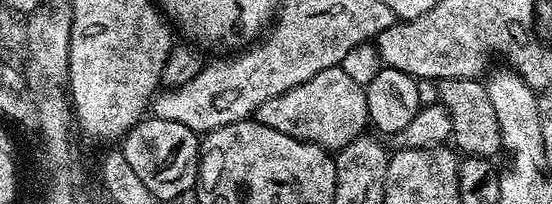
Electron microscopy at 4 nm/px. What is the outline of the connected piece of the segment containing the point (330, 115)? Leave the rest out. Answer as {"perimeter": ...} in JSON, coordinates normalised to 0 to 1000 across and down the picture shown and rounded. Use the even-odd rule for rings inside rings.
{"perimeter":[[[612,328],[576,348],[576,368],[554,387],[551,407],[540,407],[540,426],[525,426],[525,446],[511,446],[511,466],[496,466],[493,485],[482,485],[464,529],[460,574],[482,623],[507,642],[514,662],[531,667],[542,691],[580,711],[582,725],[596,740],[614,740],[620,721],[627,721],[627,701],[654,667],[665,637],[659,627],[668,627],[670,613],[667,466],[661,422],[641,407],[641,387],[634,387],[634,368],[627,368],[627,348]]]}

